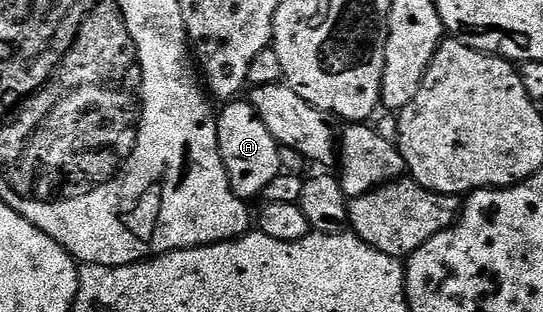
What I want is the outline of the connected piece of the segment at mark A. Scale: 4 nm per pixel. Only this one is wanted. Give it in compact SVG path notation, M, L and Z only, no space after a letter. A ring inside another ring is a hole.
M231 101L226 104L224 111L218 112L217 118L217 141L219 142L219 152L223 158L223 164L227 170L227 176L231 182L231 191L238 199L251 201L251 198L262 196L265 185L269 185L269 181L273 181L273 177L277 177L281 170L279 166L279 142L273 137L273 133L269 133L269 129L265 129L265 121L261 121L261 117L257 117L257 109L253 109L253 105L249 101Z

